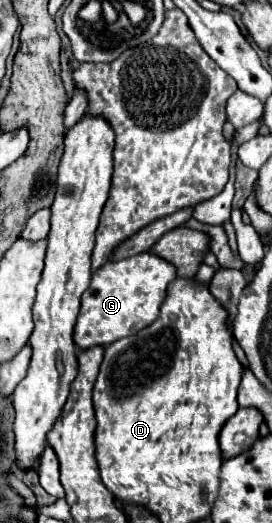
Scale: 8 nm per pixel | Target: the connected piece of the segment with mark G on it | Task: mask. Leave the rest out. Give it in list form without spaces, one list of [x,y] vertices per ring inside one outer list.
[[[140,253],[100,267],[100,271],[92,275],[92,283],[82,295],[82,307],[74,327],[76,347],[90,349],[96,345],[110,345],[148,327],[158,317],[168,283],[174,279],[176,267],[152,253]]]

